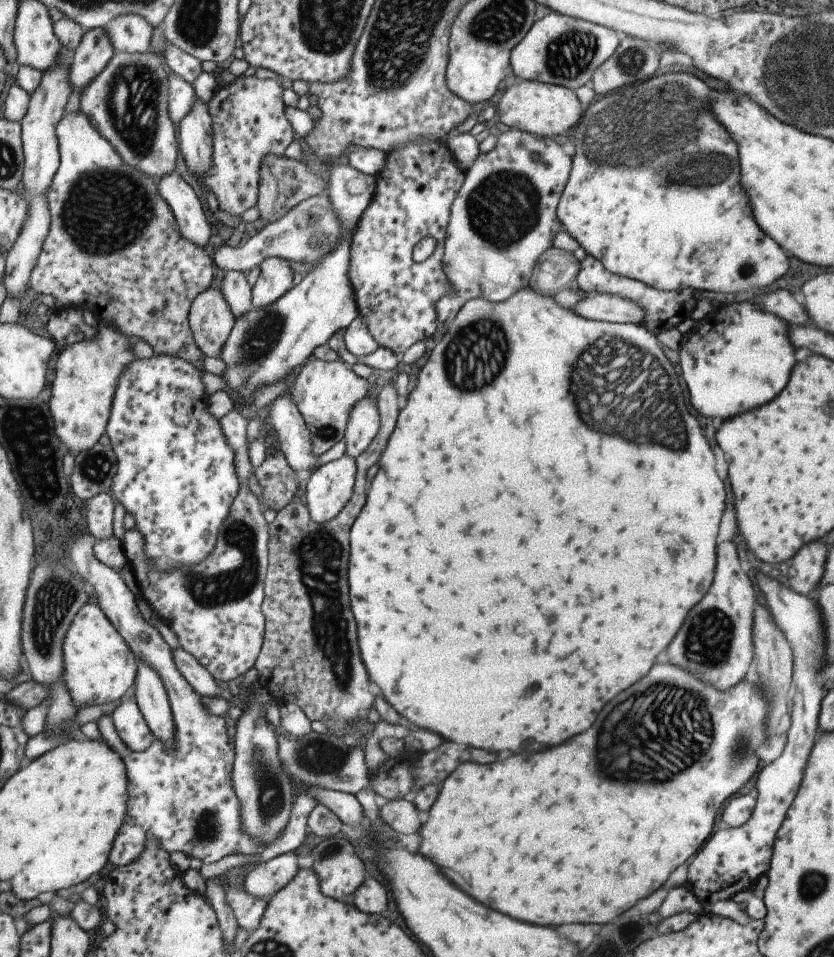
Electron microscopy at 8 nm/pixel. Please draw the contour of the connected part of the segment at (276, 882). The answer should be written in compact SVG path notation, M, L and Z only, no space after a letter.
M282 853L267 862L249 867L243 876L243 890L255 900L268 901L295 876L297 868L296 856Z

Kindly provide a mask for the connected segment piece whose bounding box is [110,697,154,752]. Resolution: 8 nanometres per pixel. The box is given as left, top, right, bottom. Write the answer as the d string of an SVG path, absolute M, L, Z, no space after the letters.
M133 697L131 700L123 700L110 717L119 738L130 751L141 752L149 748L154 739L153 734L147 728Z

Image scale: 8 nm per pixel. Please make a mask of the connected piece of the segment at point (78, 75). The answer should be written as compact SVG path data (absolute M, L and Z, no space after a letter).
M91 28L83 32L77 48L71 52L69 88L75 96L81 96L83 88L105 68L114 50L103 28Z

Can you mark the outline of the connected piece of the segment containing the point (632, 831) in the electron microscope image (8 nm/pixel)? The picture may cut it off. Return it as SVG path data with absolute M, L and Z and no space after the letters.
M667 662L655 664L641 680L637 680L627 690L619 692L613 700L609 700L583 734L573 736L567 742L553 746L545 752L517 754L505 760L495 760L493 764L467 762L455 768L455 772L451 772L440 784L437 800L427 810L427 820L419 830L419 852L425 854L425 858L437 868L441 866L443 876L447 872L447 880L461 892L471 896L475 902L481 902L483 906L503 912L515 920L541 926L607 924L615 920L621 912L625 912L629 906L633 906L637 900L657 890L677 866L681 866L697 848L700 849L712 833L711 828L719 808L749 781L757 768L759 757L755 750L769 740L765 734L765 716L767 700L763 696L759 680L747 684L739 682L727 692L717 692L711 686L701 684L689 672L683 672Z

